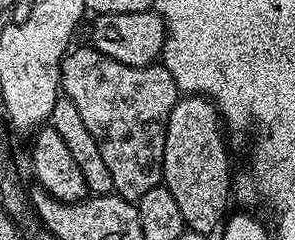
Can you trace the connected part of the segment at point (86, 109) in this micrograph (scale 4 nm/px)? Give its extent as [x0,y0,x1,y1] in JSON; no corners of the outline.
[61,45,179,201]

